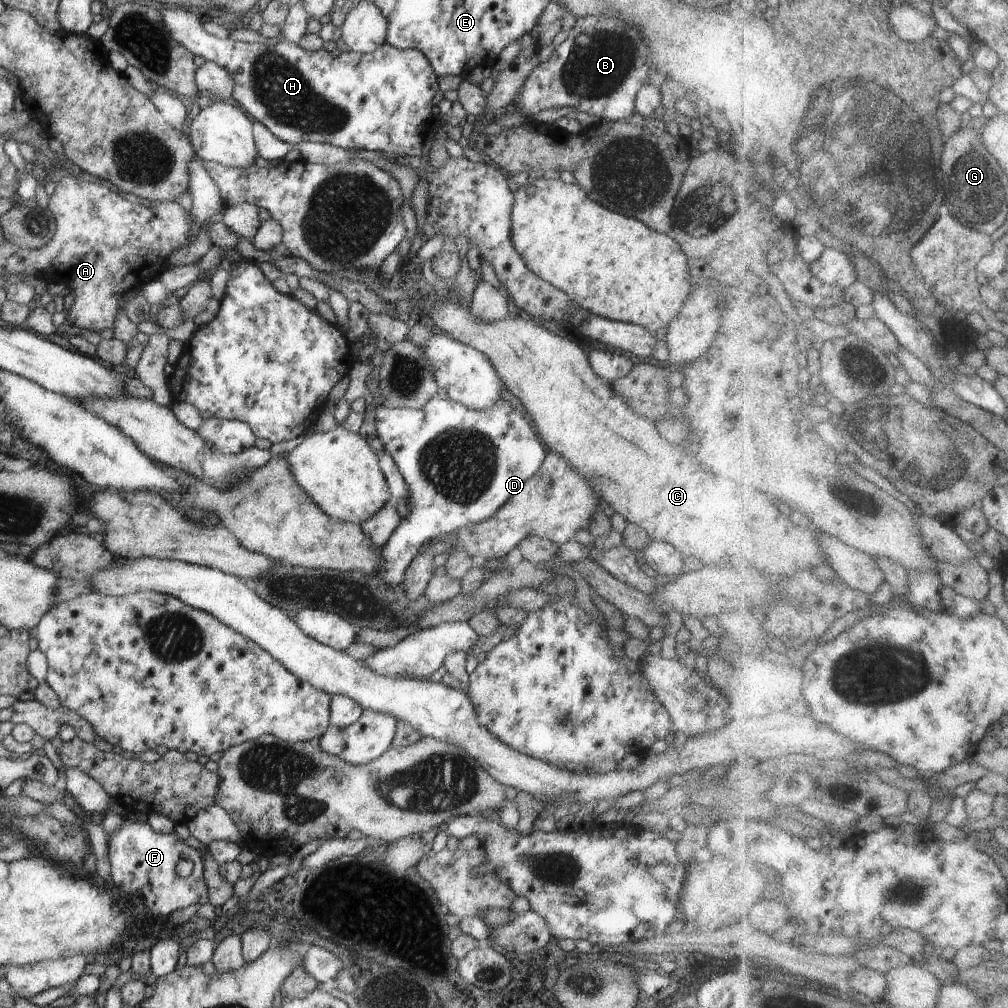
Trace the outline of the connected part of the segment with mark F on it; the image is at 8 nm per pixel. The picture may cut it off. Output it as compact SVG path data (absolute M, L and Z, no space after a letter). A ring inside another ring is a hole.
M126 819L111 834L107 848L107 860L112 868L112 882L116 885L116 892L130 895L139 893L146 905L146 918L168 917L176 910L209 901L201 852L190 848L185 839L180 839L174 832L158 834L147 822ZM180 860L190 860L194 865L192 874L187 878L180 878L176 874Z

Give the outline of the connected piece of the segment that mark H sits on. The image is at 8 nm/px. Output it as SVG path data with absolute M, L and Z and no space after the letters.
M157 7L164 28L170 32L172 40L194 56L200 55L206 61L212 61L230 72L234 80L232 101L254 121L262 122L278 140L288 144L324 143L344 150L372 150L390 156L416 157L422 154L434 117L432 98L439 90L438 76L434 74L430 62L422 52L394 48L384 43L371 53L347 51L335 58L325 49L306 51L300 45L286 40L245 43L229 37L220 39L203 29L203 18L198 18L195 12L184 7Z

